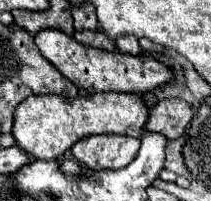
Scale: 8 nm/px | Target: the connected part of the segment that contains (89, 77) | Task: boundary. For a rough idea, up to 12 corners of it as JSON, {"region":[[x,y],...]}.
{"region":[[41,30],[41,54],[87,92],[149,92],[173,70],[149,54]]}

